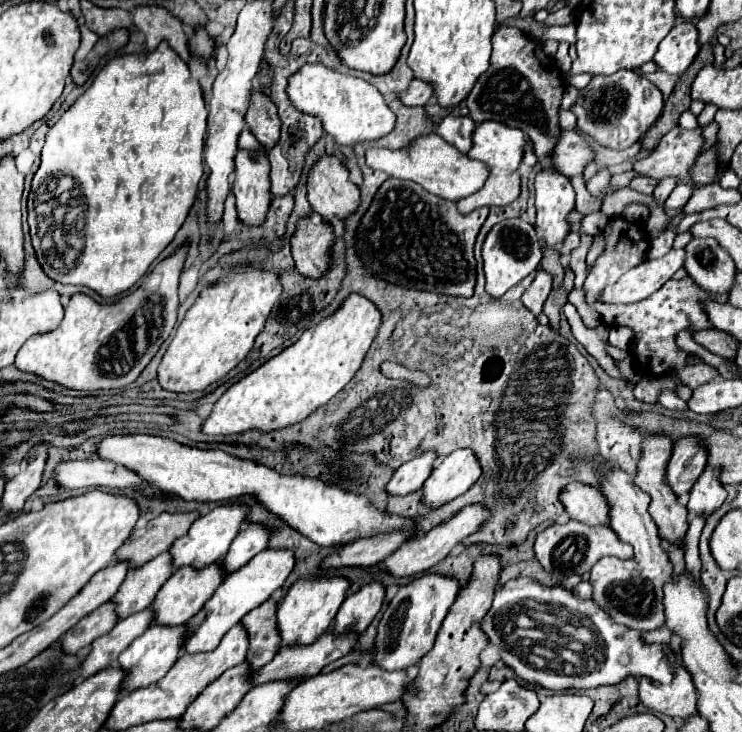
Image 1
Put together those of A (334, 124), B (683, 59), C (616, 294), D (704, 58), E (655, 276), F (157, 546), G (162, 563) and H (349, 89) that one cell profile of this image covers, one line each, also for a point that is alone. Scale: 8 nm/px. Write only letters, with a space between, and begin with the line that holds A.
A H
B
C E
D
F
G

